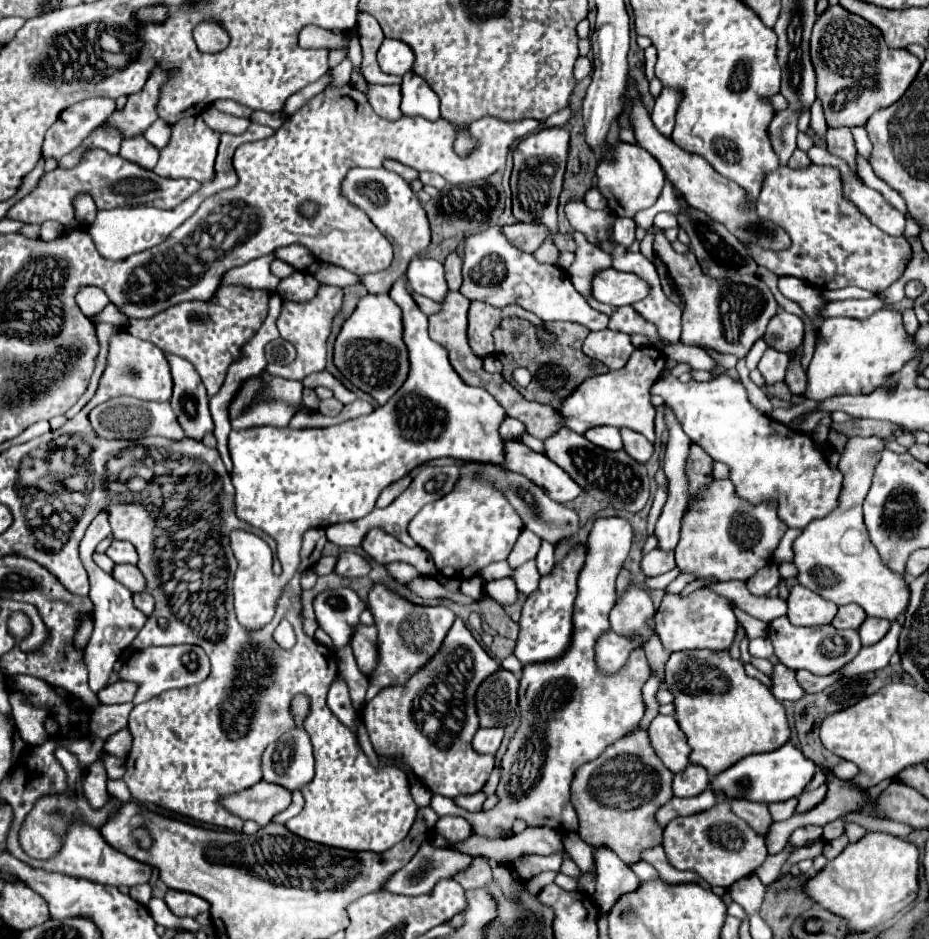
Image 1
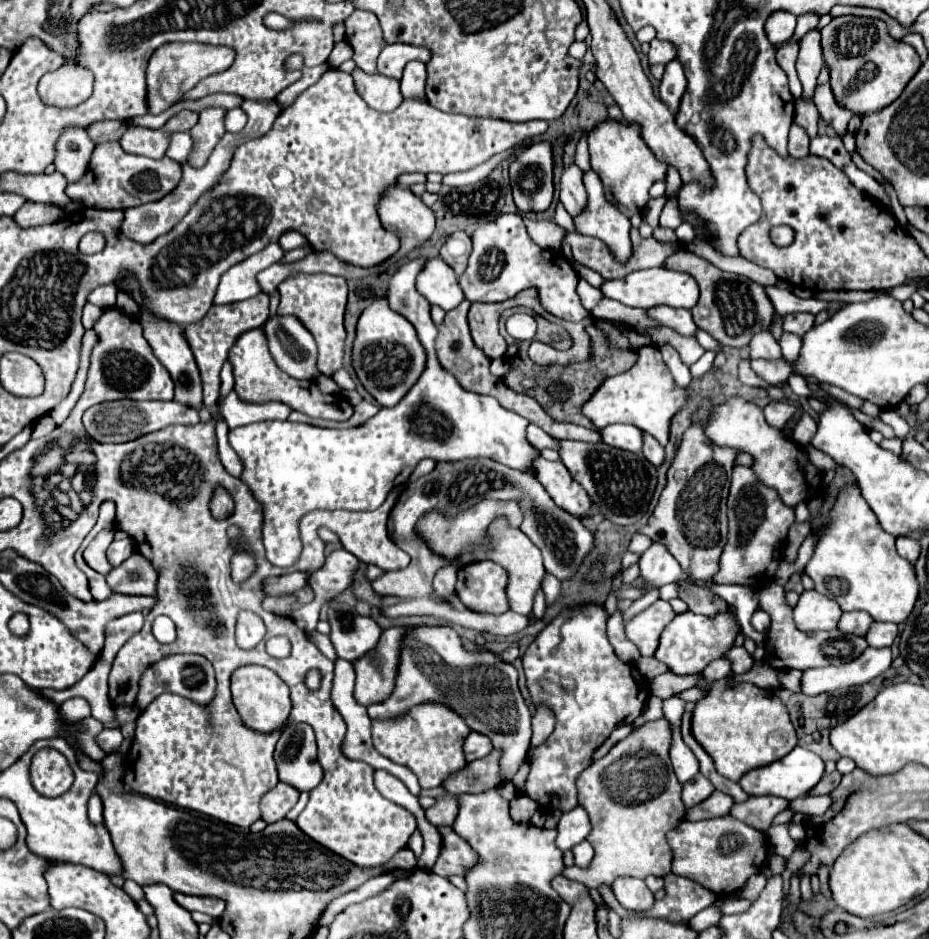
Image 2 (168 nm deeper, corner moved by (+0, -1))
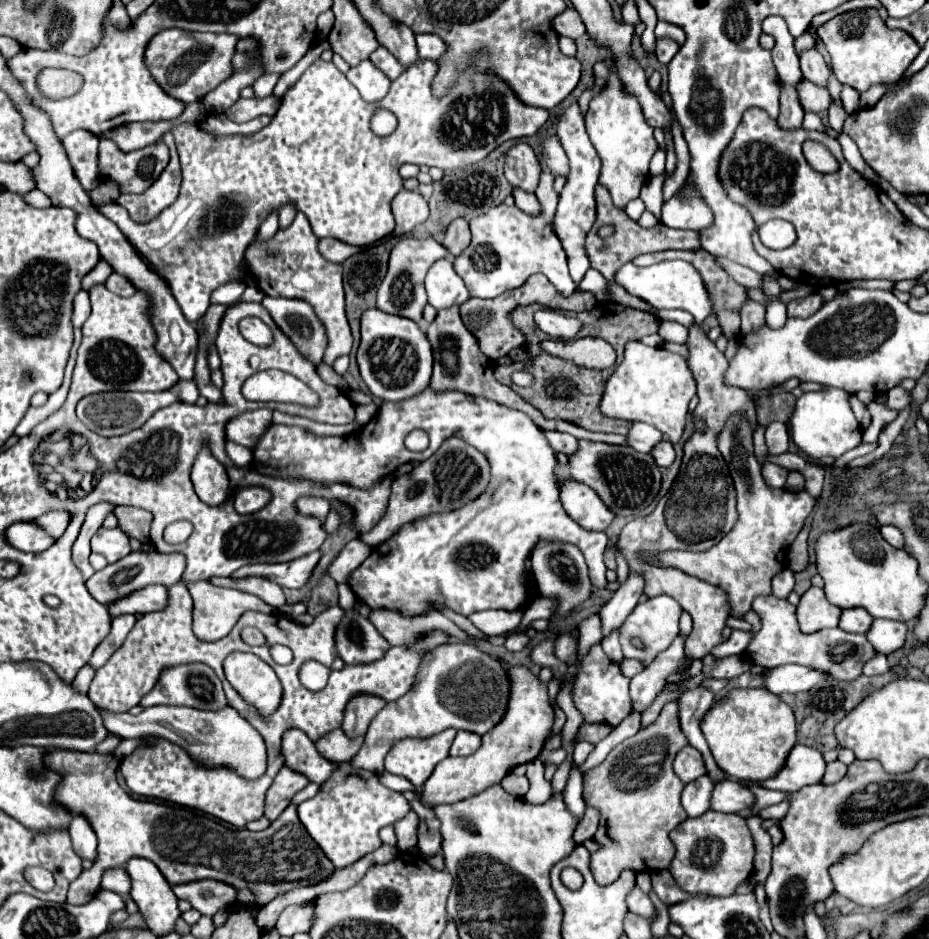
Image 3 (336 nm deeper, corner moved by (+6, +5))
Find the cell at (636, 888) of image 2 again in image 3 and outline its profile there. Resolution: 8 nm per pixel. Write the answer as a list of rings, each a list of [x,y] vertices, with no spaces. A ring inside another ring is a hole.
[[[638,886],[628,894],[628,908],[630,908],[630,912],[634,912],[650,922],[656,920],[656,908],[654,908],[652,900],[646,894],[642,894]]]

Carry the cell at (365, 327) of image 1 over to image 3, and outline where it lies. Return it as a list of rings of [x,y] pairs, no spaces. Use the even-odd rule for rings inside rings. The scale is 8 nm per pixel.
[[[378,308],[362,314],[362,340],[356,354],[362,380],[380,400],[402,402],[408,400],[430,384],[432,374],[432,348],[426,334],[416,322],[394,314],[380,312]]]

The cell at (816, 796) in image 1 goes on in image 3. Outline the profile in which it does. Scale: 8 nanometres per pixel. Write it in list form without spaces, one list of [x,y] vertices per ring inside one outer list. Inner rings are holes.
[[[830,762],[828,764],[828,768],[826,768],[826,774],[824,774],[824,784],[834,784],[834,782],[838,782],[838,780],[842,780],[844,778],[844,774],[846,774],[846,770],[848,770],[848,766],[846,764],[842,764],[842,762]]]

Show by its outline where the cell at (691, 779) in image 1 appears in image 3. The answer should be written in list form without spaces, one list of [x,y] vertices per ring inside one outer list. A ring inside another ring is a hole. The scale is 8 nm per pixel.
[[[702,776],[700,780],[694,780],[686,784],[682,792],[682,806],[688,816],[700,816],[710,810],[710,798],[712,798],[714,782],[708,776]]]

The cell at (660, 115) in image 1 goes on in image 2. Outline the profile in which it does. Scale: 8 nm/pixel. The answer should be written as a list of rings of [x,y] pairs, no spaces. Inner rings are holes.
[[[670,60],[666,64],[666,70],[664,70],[664,78],[662,78],[662,84],[660,84],[660,100],[666,104],[666,108],[676,114],[678,112],[678,106],[682,102],[682,96],[688,88],[688,80],[684,76],[684,70],[680,66],[678,60]]]

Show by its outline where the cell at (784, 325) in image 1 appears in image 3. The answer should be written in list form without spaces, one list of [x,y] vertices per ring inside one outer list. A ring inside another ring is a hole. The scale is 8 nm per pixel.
[[[808,294],[804,298],[794,298],[788,302],[788,316],[796,316],[796,318],[808,318],[812,316],[816,310],[820,310],[820,306],[824,304],[824,298],[820,294]]]

